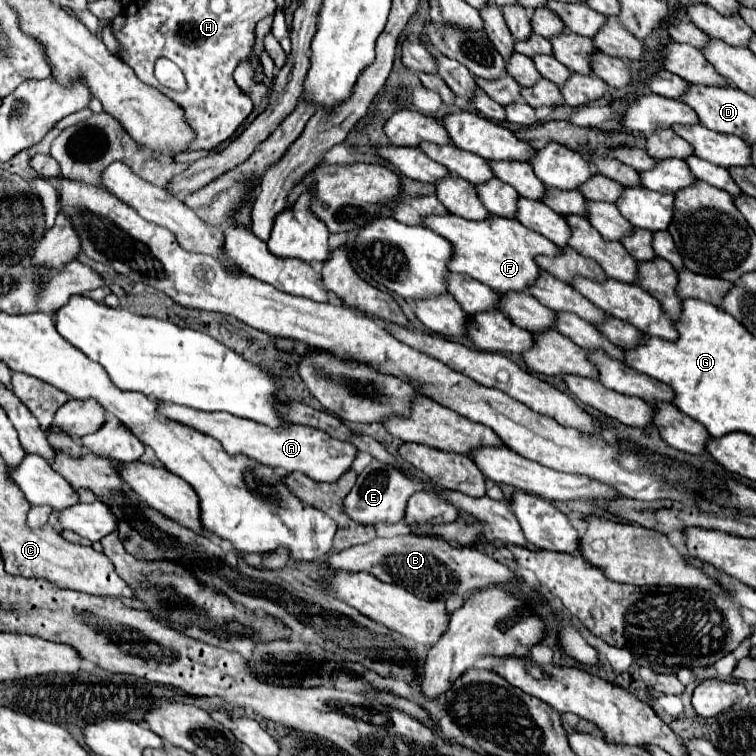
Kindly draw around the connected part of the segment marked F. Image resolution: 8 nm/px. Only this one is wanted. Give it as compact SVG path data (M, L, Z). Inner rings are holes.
M443 215L427 217L425 225L453 243L455 255L449 263L449 271L469 275L501 295L509 291L527 291L535 283L535 279L539 279L541 267L537 265L535 257L561 255L557 245L533 233L531 229L525 229L525 225L521 225L517 219L503 219L491 215L485 221L469 221L457 215Z

